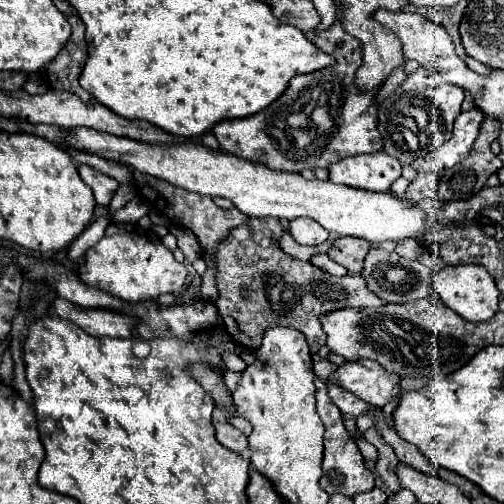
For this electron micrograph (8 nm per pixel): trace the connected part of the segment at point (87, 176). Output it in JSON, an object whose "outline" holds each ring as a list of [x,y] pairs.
{"outline":[[[86,164],[78,166],[78,172],[80,172],[82,182],[94,192],[96,202],[98,202],[100,206],[108,206],[110,200],[112,200],[112,196],[114,196],[114,192],[118,190],[118,182],[112,180],[112,178],[108,178],[108,176],[104,176],[104,174],[98,172],[96,168],[86,166]]]}

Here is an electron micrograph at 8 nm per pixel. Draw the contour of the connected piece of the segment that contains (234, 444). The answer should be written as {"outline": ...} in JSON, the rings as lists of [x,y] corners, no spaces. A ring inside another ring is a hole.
{"outline":[[[218,422],[214,424],[216,428],[216,438],[226,446],[226,448],[232,448],[234,452],[244,452],[248,448],[248,438],[238,430],[234,428],[232,424],[228,422]]]}

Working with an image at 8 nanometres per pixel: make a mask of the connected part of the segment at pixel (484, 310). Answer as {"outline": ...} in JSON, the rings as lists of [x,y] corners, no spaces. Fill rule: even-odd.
{"outline":[[[460,264],[460,266],[446,266],[438,270],[432,278],[432,288],[440,294],[442,302],[452,308],[458,316],[464,316],[468,322],[484,322],[492,320],[498,312],[498,302],[502,294],[498,292],[494,278],[488,274],[486,268],[474,264]]]}

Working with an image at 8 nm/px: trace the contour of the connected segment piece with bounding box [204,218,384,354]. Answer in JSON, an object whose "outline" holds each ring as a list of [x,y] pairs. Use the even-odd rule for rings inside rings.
{"outline":[[[248,218],[244,224],[236,226],[232,230],[230,236],[226,236],[224,240],[220,240],[220,244],[214,248],[214,254],[204,254],[206,262],[214,262],[216,266],[216,286],[218,286],[218,300],[216,306],[226,322],[226,332],[228,336],[232,336],[232,340],[236,340],[242,348],[246,350],[256,350],[260,346],[262,334],[266,328],[272,326],[288,326],[288,328],[296,328],[300,330],[310,346],[310,352],[318,352],[324,344],[326,344],[326,336],[320,324],[320,316],[340,310],[340,308],[348,308],[348,306],[380,306],[384,304],[384,300],[380,300],[378,296],[374,296],[364,280],[360,276],[342,276],[336,278],[320,268],[316,268],[310,262],[302,262],[296,260],[284,252],[280,252],[280,232],[286,232],[280,224],[280,220],[276,218]]]}

